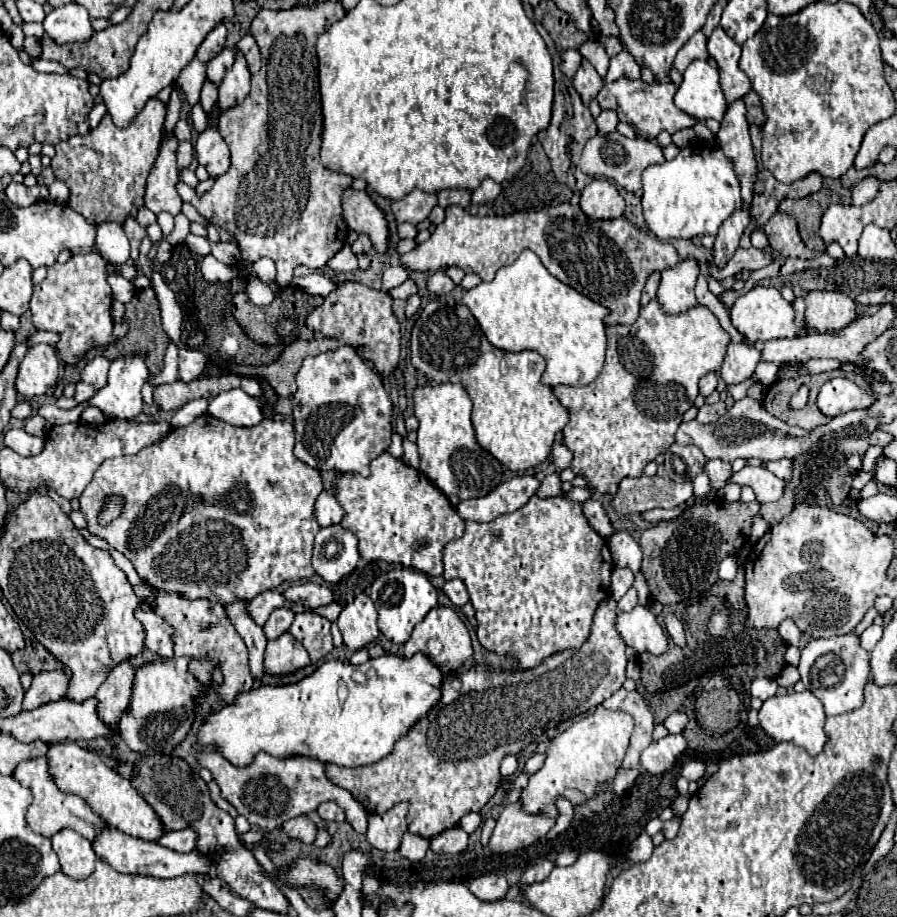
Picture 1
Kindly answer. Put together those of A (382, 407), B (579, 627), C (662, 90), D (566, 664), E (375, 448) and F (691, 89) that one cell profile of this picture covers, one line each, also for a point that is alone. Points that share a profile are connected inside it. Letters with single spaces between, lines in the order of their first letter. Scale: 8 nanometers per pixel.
A E
B
C
D
F

